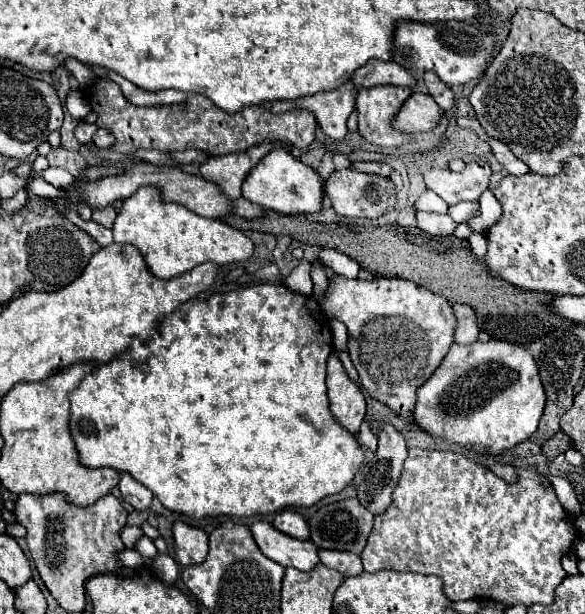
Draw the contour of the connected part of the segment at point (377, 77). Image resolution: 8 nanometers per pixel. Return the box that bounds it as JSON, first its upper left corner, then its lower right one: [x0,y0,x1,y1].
[353,59,417,89]

